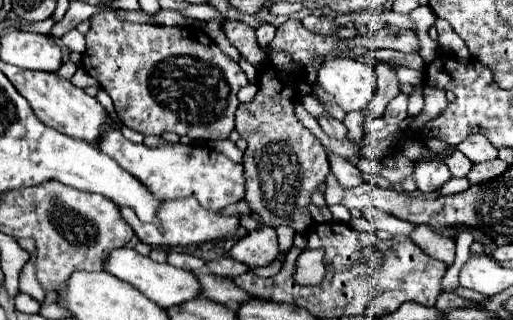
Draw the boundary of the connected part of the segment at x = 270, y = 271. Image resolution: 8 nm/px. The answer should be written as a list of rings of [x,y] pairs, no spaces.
[[[281,254],[277,256],[277,258],[269,265],[266,267],[255,267],[252,268],[251,270],[260,277],[273,277],[275,276],[281,269]]]

